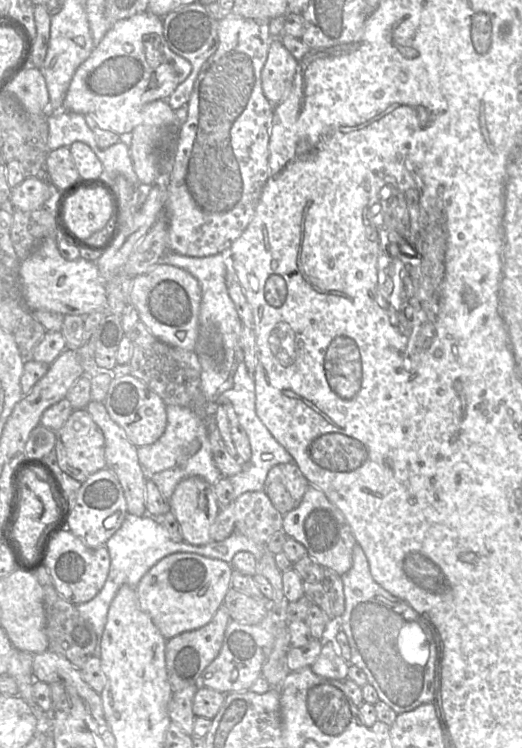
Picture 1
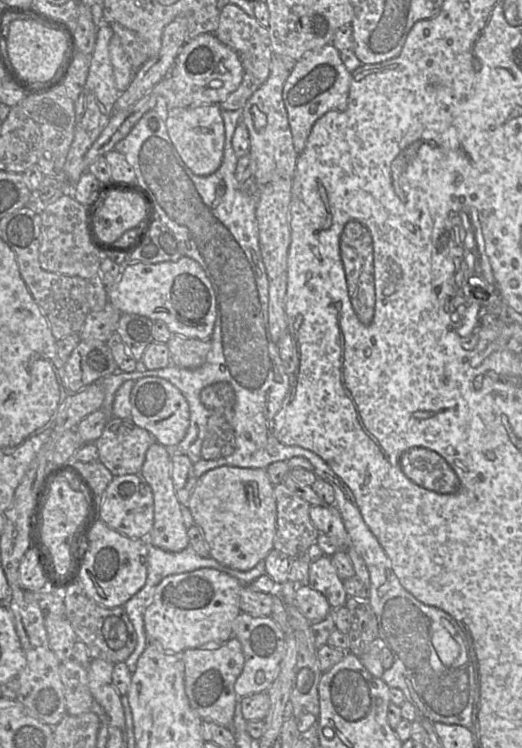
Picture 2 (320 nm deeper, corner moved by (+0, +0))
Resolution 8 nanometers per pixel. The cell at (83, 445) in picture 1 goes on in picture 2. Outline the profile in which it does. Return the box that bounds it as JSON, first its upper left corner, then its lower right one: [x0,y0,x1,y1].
[94,417,155,477]

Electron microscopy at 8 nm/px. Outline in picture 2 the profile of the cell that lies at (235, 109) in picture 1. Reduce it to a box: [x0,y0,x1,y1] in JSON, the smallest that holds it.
[240,56,298,188]

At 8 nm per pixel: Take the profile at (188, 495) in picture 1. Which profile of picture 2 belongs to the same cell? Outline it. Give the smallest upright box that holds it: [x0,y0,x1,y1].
[188,466,277,571]

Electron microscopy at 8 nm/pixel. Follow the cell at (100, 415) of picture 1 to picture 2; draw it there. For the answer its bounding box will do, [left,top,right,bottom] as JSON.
[141,443,190,552]

